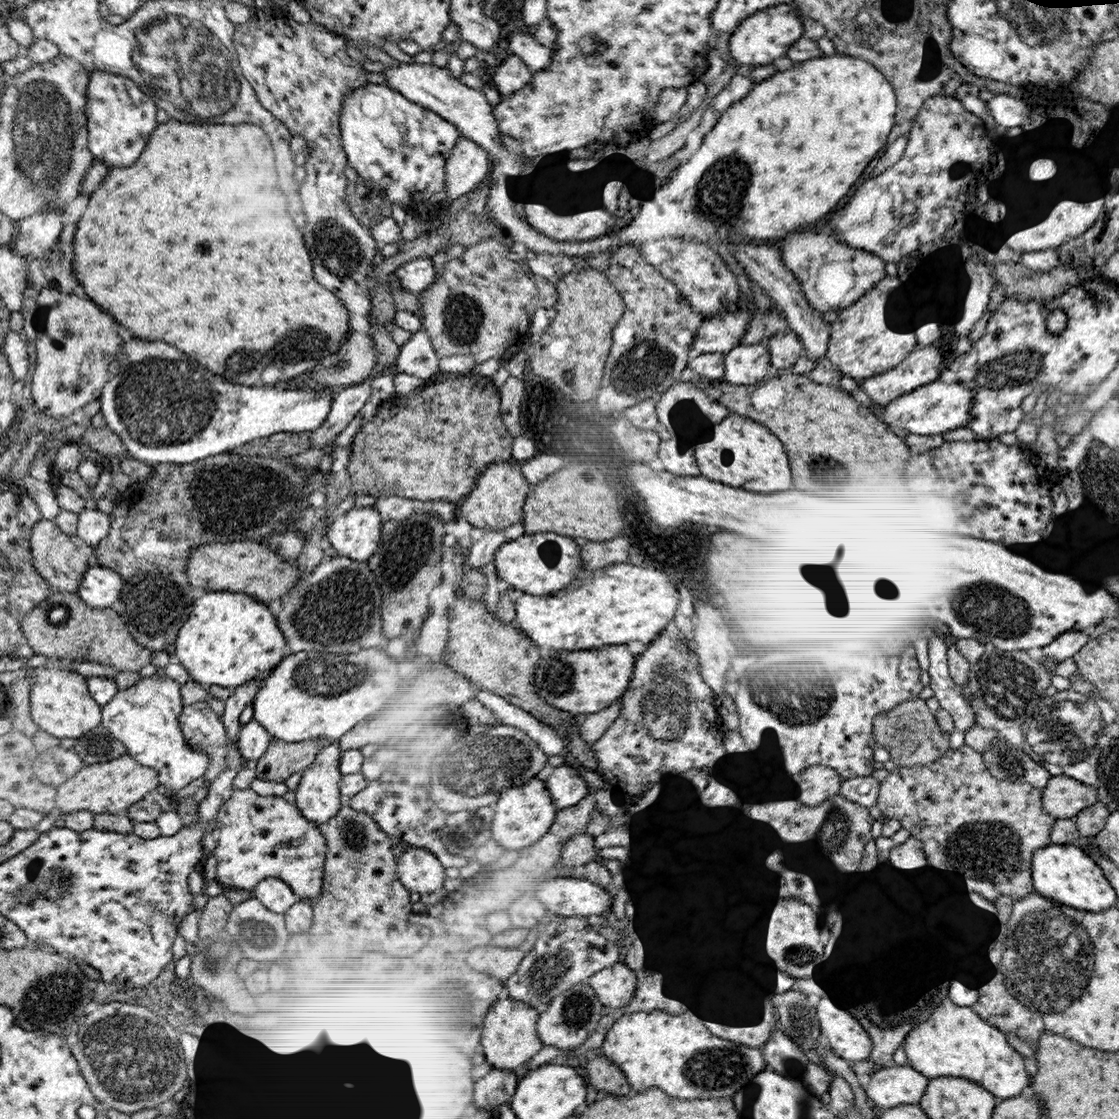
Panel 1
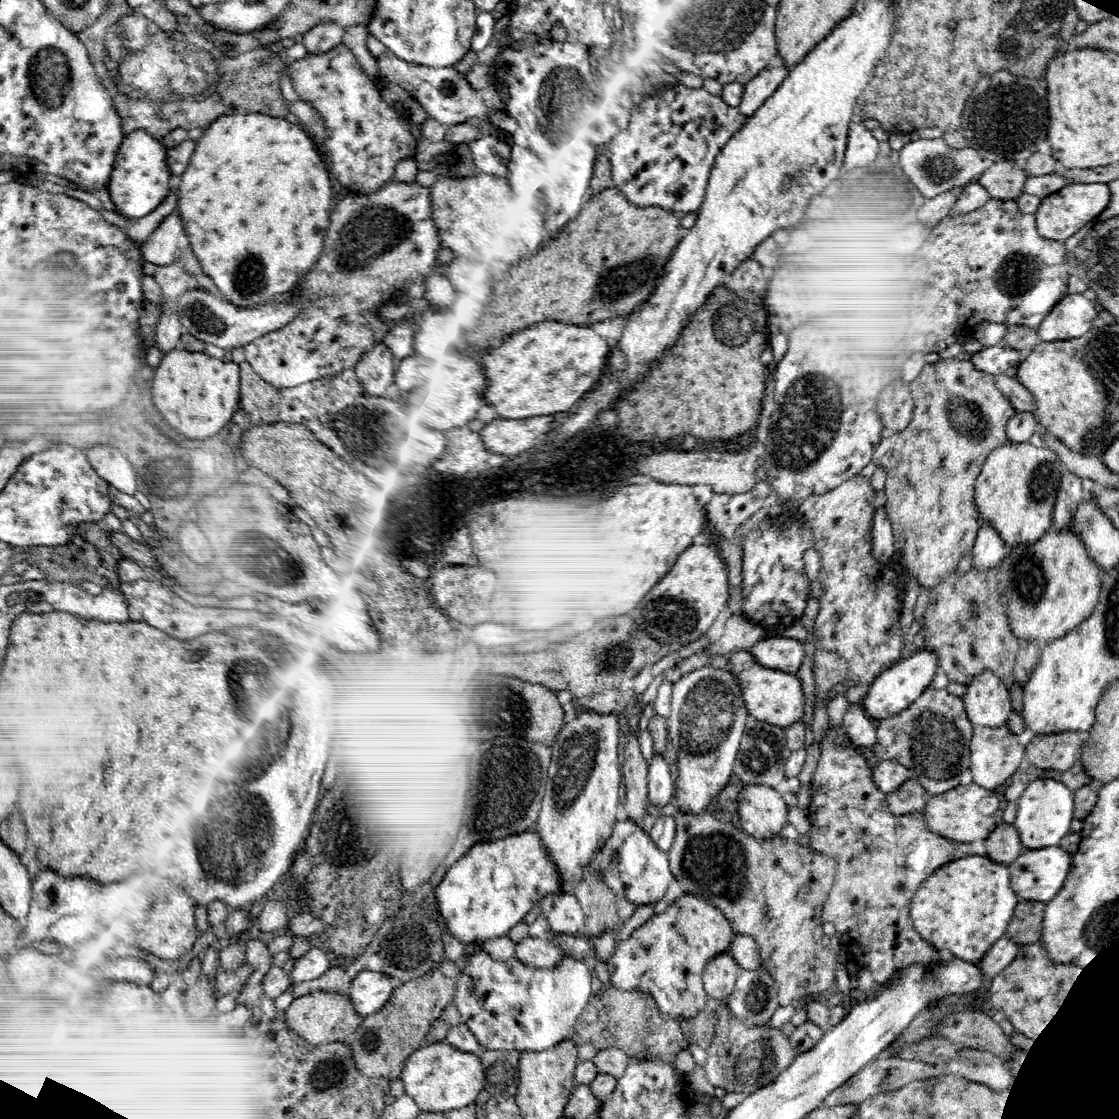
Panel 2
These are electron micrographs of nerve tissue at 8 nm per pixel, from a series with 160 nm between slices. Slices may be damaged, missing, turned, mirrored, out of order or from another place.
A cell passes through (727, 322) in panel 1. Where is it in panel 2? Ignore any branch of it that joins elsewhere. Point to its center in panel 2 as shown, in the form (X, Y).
(375, 370)

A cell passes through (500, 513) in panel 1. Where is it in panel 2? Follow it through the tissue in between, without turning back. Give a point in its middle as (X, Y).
(463, 591)

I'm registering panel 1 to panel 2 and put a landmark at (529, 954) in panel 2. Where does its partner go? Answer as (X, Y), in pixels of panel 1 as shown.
(207, 711)

